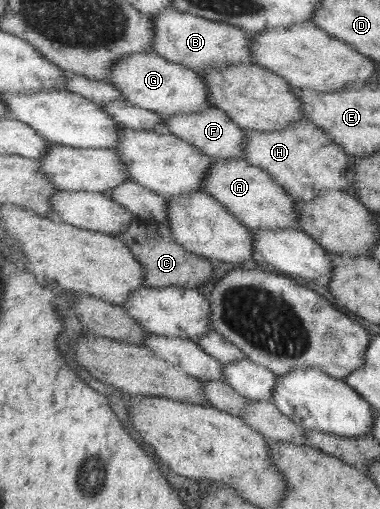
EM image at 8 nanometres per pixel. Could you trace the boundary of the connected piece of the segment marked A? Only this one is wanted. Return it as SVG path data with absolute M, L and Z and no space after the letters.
M218 158L204 179L202 191L221 201L251 229L296 228L297 203L265 169L253 166L245 158Z

